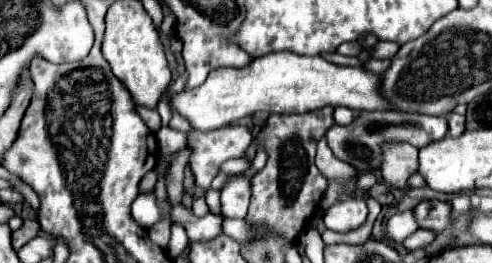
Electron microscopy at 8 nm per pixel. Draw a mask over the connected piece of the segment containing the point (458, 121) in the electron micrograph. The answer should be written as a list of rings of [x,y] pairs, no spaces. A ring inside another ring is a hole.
[[[449,113],[447,115],[447,121],[449,121],[449,135],[451,137],[459,137],[465,131],[465,117],[463,115]]]

